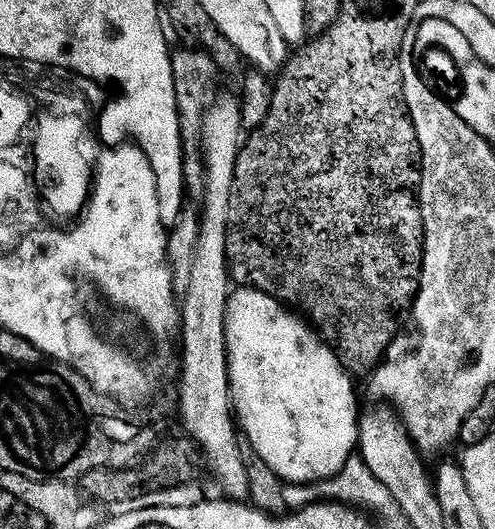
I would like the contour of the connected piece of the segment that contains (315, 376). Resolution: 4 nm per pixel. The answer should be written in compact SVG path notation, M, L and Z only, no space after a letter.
M250 287L232 288L231 295L227 299L225 343L227 344L227 378L231 384L231 400L238 426L241 428L242 434L250 440L257 454L273 469L280 480L284 483L307 485L308 483L323 481L326 477L332 477L334 473L341 471L343 464L353 456L359 444L361 409L355 406L355 389L351 386L350 381L352 378L349 376L348 370L344 369L338 357L335 356L334 348L328 345L298 312L292 311L284 302L278 301L276 297L270 297L260 289Z

